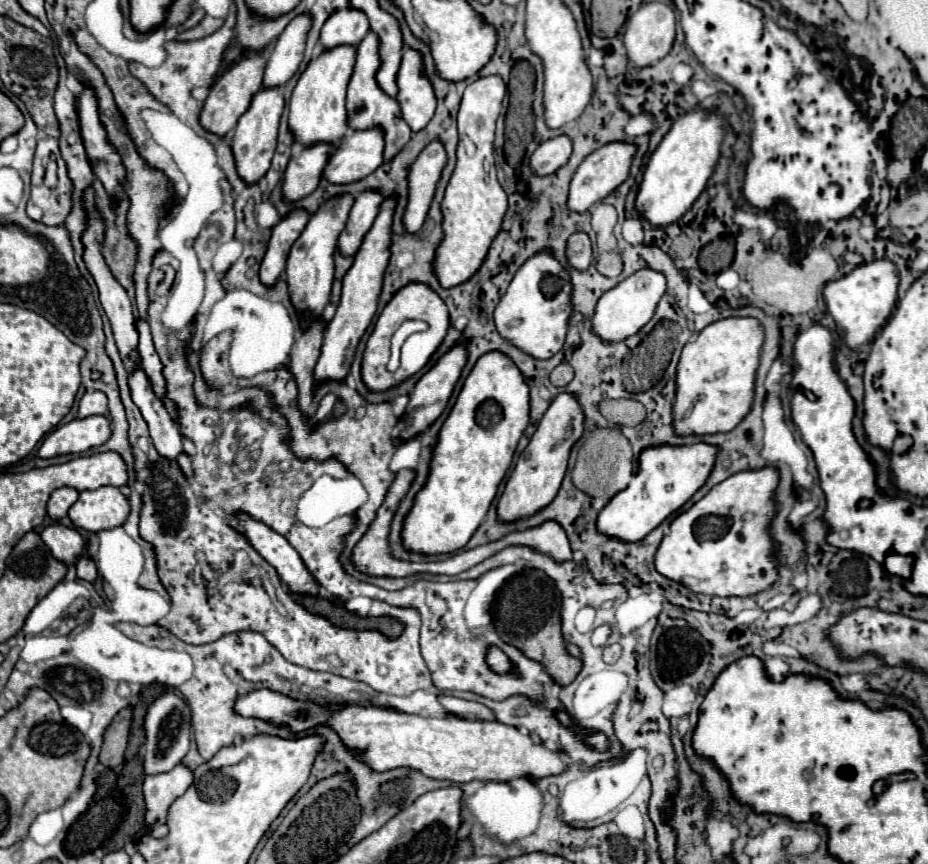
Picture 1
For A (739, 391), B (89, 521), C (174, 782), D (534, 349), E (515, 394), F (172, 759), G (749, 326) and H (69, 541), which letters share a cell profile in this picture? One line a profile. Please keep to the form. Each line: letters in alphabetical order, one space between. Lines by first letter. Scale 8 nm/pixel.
A G
B
C
D
E
F
H

